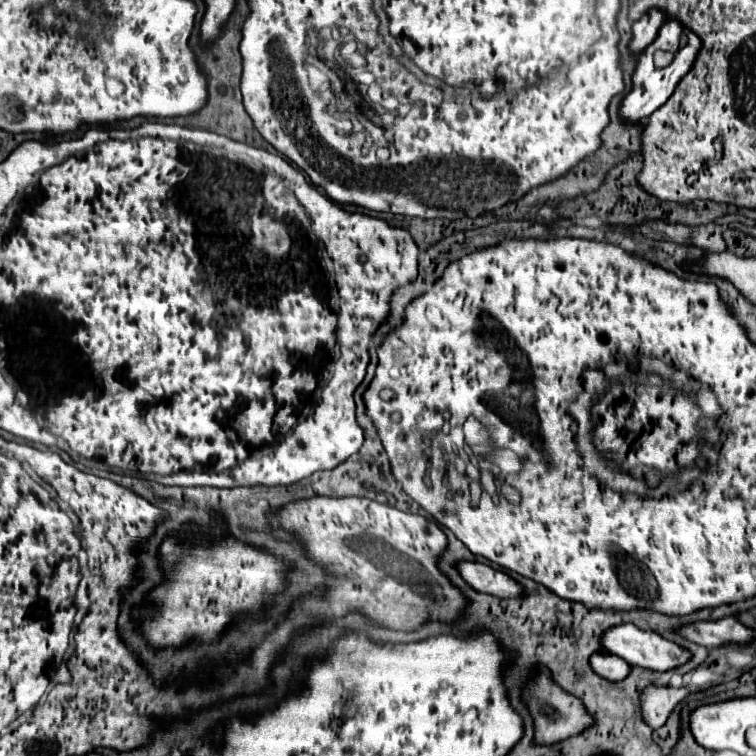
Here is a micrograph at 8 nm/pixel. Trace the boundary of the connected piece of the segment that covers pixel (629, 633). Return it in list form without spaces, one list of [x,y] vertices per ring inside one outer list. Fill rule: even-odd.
[[[622,624],[622,626],[610,628],[602,636],[602,648],[610,654],[616,654],[616,656],[624,658],[626,662],[630,662],[630,666],[640,666],[640,668],[660,670],[660,672],[674,670],[674,668],[686,664],[692,658],[692,654],[686,648],[678,646],[676,642],[670,642],[670,640],[666,640],[664,636],[660,636],[652,630],[640,630],[634,624]]]

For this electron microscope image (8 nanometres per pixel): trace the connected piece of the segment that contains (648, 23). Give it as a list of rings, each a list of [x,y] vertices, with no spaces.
[[[650,10],[650,14],[644,14],[644,18],[640,18],[634,26],[632,26],[632,40],[628,44],[632,54],[640,54],[642,50],[646,50],[650,46],[650,42],[654,42],[660,26],[662,26],[664,14],[658,10]]]

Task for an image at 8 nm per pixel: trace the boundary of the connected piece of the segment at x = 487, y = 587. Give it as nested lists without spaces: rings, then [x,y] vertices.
[[[458,562],[456,570],[464,578],[468,586],[484,594],[498,594],[512,598],[514,594],[522,594],[522,586],[516,584],[510,576],[500,570],[494,570],[480,562]]]

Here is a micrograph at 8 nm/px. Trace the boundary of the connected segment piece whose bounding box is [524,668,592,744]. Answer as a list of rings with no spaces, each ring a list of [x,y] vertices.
[[[540,668],[540,676],[536,678],[536,682],[532,686],[526,688],[524,692],[524,702],[530,710],[530,714],[534,716],[534,724],[536,724],[536,742],[540,744],[554,744],[560,742],[562,738],[574,736],[578,732],[584,730],[584,726],[592,724],[590,714],[584,710],[582,702],[566,692],[562,692],[560,686],[556,686],[550,678],[550,672],[546,668]]]

